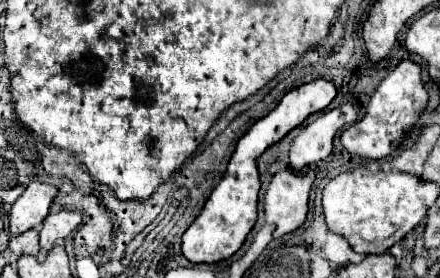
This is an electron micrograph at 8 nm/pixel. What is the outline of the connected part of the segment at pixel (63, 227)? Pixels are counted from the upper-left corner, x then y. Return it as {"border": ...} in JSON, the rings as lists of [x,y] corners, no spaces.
{"border":[[[61,210],[59,214],[49,214],[39,228],[41,250],[37,254],[37,260],[43,262],[47,252],[53,248],[55,240],[69,236],[79,224],[81,224],[81,214],[77,210]]]}

